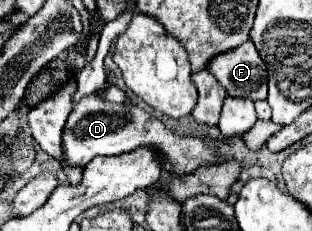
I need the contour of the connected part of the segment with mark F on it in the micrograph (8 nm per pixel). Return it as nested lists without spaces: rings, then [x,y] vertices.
[[[251,40],[209,60],[207,70],[221,82],[229,96],[267,100],[267,66]]]

